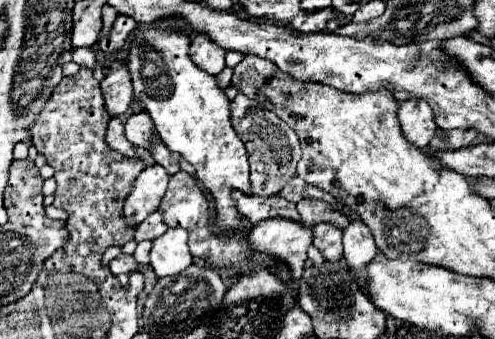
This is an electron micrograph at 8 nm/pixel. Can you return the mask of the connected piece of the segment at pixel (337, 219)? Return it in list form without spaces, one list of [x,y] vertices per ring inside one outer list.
[[[303,198],[301,202],[297,202],[297,210],[301,214],[301,222],[307,226],[315,226],[319,222],[331,222],[339,228],[345,228],[349,224],[349,220],[341,216],[341,212],[331,210],[329,202],[321,202],[317,198]]]

